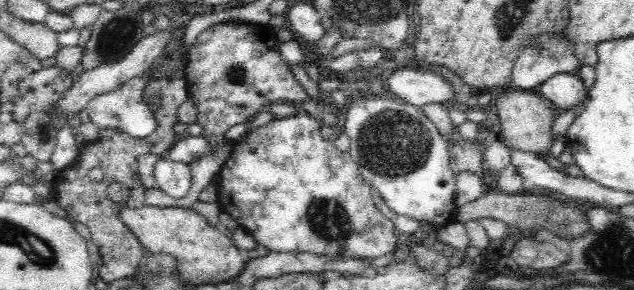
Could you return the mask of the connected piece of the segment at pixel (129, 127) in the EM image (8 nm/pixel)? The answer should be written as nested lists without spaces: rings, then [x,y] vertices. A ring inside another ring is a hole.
[[[137,76],[110,91],[110,94],[102,93],[90,99],[85,106],[87,120],[92,121],[100,129],[118,128],[133,138],[147,138],[156,128],[156,119],[142,102],[144,86],[146,86],[146,80],[142,80],[142,76]]]

